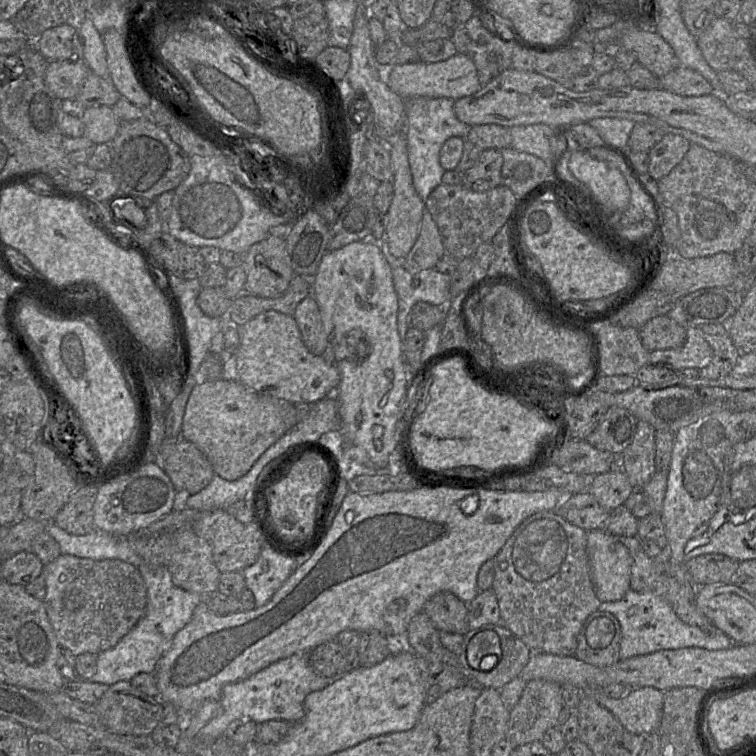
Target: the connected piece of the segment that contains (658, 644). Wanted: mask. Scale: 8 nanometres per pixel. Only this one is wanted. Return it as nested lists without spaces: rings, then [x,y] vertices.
[[[629,589],[621,600],[601,602],[598,610],[612,613],[620,623],[620,659],[688,647],[720,650],[736,644],[717,628],[703,631],[697,626],[683,622],[667,600],[651,592],[639,593]]]

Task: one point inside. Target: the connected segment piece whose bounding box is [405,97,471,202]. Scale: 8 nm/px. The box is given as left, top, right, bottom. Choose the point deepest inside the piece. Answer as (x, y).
(429, 122)

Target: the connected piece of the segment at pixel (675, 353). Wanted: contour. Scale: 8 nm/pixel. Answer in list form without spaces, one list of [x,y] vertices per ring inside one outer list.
[[[688,327],[684,344],[676,349],[649,351],[649,362],[654,366],[701,369],[712,358],[712,349],[701,334],[699,327]]]

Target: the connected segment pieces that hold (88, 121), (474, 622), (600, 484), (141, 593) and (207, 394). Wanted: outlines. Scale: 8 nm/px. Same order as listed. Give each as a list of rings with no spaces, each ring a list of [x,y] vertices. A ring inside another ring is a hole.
[[[112,107],[85,108],[83,115],[84,135],[94,144],[109,144],[115,137],[120,121]]]
[[[492,589],[481,591],[467,603],[468,630],[484,625],[495,625],[500,619],[500,610],[495,593]]]
[[[620,467],[595,475],[590,480],[588,492],[591,493],[601,506],[613,510],[624,505],[629,495],[635,490],[627,475]]]
[[[61,554],[50,563],[43,566],[42,576],[46,584],[46,595],[43,603],[56,639],[62,649],[69,650],[73,655],[79,656],[83,653],[99,654],[102,651],[114,647],[143,617],[147,607],[147,587],[139,570],[132,564],[118,559],[93,560],[89,558],[78,558],[73,555]]]
[[[238,380],[199,381],[185,406],[181,437],[204,453],[215,475],[234,481],[247,474],[268,447],[305,417],[307,406],[259,394]]]

